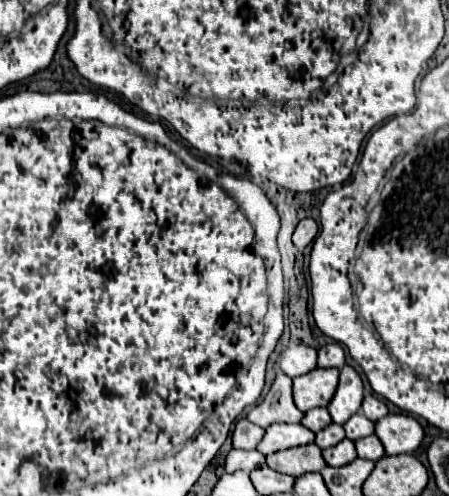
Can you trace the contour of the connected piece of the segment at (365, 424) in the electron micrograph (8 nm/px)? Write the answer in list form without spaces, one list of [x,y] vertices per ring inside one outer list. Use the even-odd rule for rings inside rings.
[[[356,412],[354,416],[348,418],[348,422],[344,424],[344,430],[346,430],[346,438],[356,440],[356,438],[364,438],[368,434],[374,434],[374,424],[368,418],[364,418],[364,414]]]

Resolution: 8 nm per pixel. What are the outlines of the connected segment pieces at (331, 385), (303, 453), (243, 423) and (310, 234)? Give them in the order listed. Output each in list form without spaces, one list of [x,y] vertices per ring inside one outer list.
[[[314,368],[308,374],[296,376],[292,382],[292,394],[296,406],[306,412],[316,406],[326,406],[338,386],[338,368]]]
[[[316,444],[296,446],[296,448],[268,454],[266,464],[276,472],[290,474],[294,478],[298,478],[300,474],[306,474],[306,472],[320,472],[326,466],[326,462],[322,458],[322,450]]]
[[[240,418],[232,432],[232,446],[242,450],[254,450],[262,436],[264,436],[264,430],[260,426],[248,422],[246,418]]]
[[[304,218],[300,220],[300,224],[296,226],[296,232],[294,232],[294,246],[298,250],[304,250],[318,234],[318,224],[312,220],[312,218]]]

